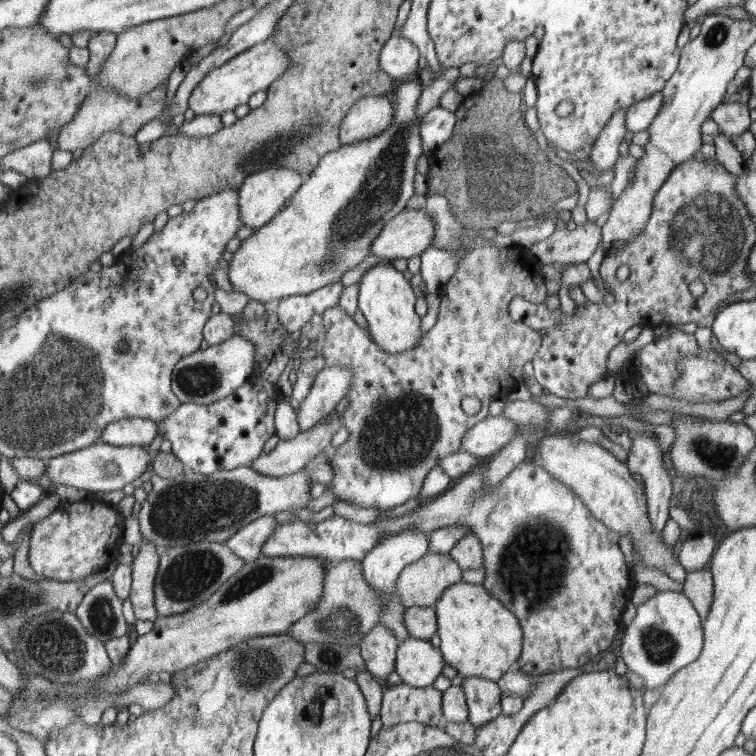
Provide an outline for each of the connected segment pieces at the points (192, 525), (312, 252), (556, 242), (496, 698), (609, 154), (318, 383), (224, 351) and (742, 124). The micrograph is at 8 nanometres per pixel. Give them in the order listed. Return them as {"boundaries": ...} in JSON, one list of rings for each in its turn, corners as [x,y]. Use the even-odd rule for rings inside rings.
{"boundaries":[[[[251,466],[204,475],[185,469],[175,479],[151,476],[152,491],[146,493],[138,514],[143,540],[159,549],[180,546],[197,541],[226,543],[240,528],[261,516],[273,515],[292,508],[308,508],[310,483],[308,472],[280,477],[264,476]]],[[[422,75],[402,80],[394,92],[396,118],[392,120],[391,126],[370,140],[345,145],[339,151],[325,155],[283,211],[240,243],[236,252],[225,261],[228,280],[235,292],[274,306],[285,297],[308,295],[329,285],[341,283],[342,274],[346,274],[350,268],[356,268],[370,254],[370,244],[382,234],[382,226],[395,219],[414,194],[412,182],[416,174],[416,160],[423,154],[423,118],[417,117],[416,105],[426,82],[426,77]]],[[[588,220],[586,226],[578,226],[574,230],[553,229],[553,233],[541,241],[533,243],[530,251],[541,264],[553,263],[559,268],[564,265],[585,264],[596,252],[602,238],[601,228]]],[[[466,677],[462,684],[470,706],[470,720],[477,730],[501,714],[501,691],[497,682]]],[[[628,106],[616,111],[607,126],[598,135],[590,150],[590,156],[586,160],[586,171],[589,172],[589,166],[594,166],[594,170],[602,174],[615,166],[619,157],[620,145],[628,131],[626,130],[626,111],[628,111]]],[[[328,366],[328,368],[323,368],[318,372],[309,393],[300,403],[297,414],[300,433],[311,430],[322,417],[334,412],[335,406],[346,396],[348,387],[352,385],[352,375],[354,375],[352,374],[352,368],[342,368],[342,366]]],[[[234,334],[220,344],[209,346],[206,350],[194,352],[176,363],[171,378],[171,388],[179,400],[184,403],[191,401],[198,404],[208,404],[228,396],[240,385],[251,381],[254,371],[254,344],[244,336]]],[[[740,101],[720,103],[712,112],[711,118],[718,123],[722,134],[728,136],[739,136],[749,130],[751,125],[748,105]]]]}

